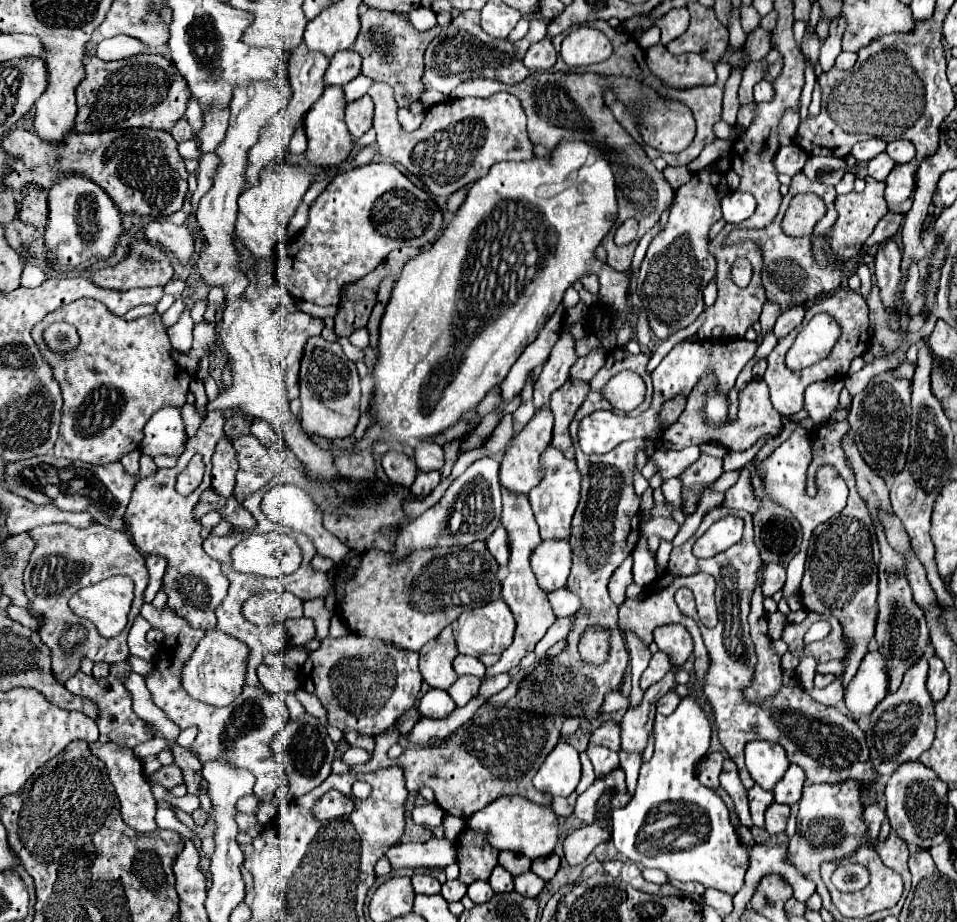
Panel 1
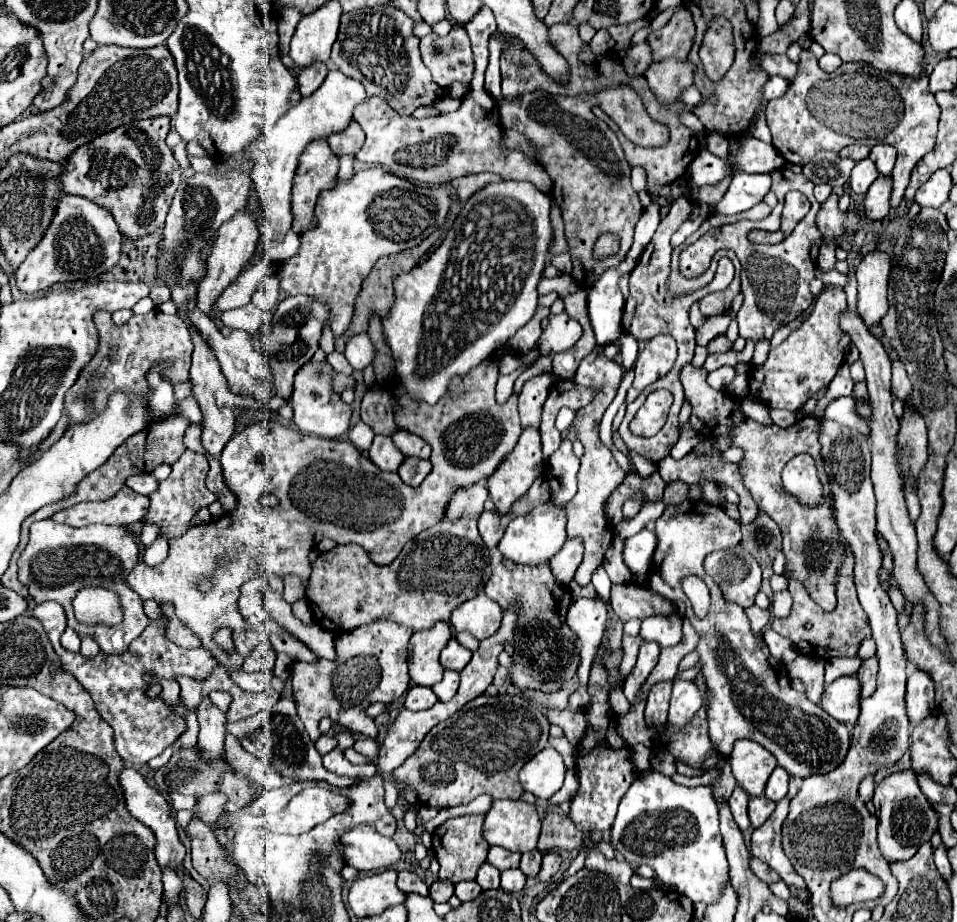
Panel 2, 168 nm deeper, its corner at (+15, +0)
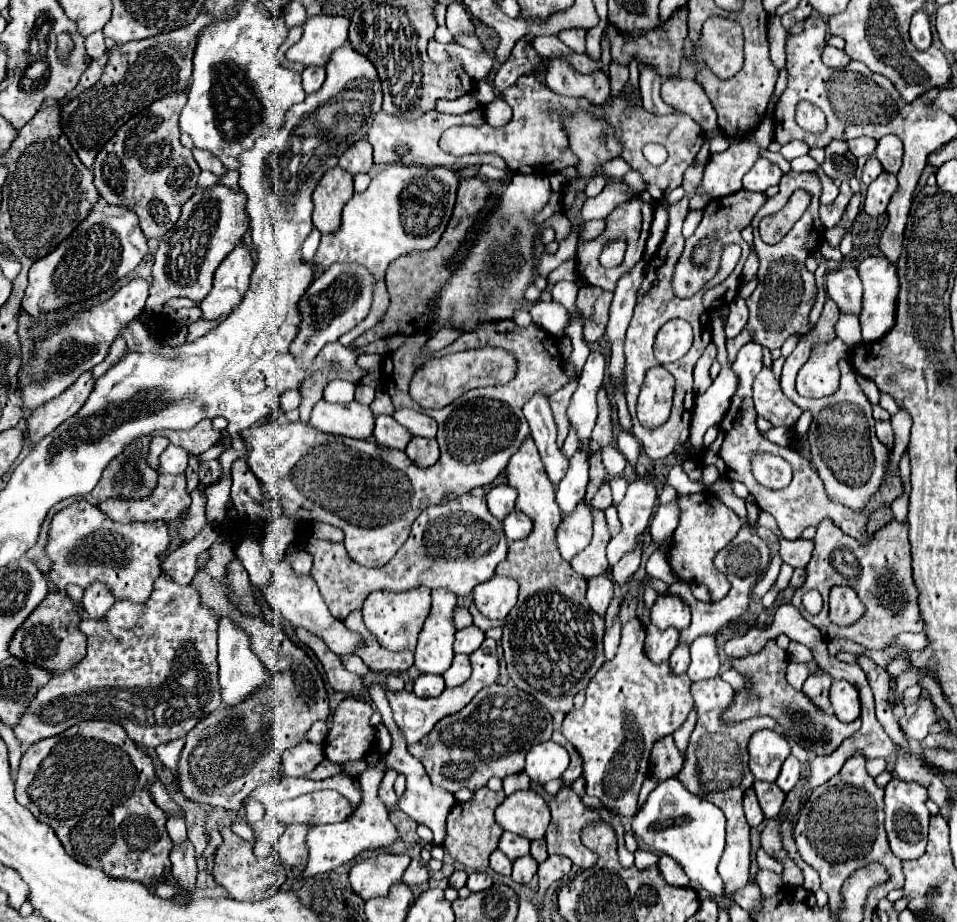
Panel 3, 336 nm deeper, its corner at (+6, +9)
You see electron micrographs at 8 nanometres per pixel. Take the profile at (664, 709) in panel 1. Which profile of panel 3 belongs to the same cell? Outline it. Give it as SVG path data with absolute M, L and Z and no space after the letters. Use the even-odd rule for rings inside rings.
M679 642L677 648L671 652L669 664L671 664L675 674L683 674L687 670L687 666L689 666L689 644Z

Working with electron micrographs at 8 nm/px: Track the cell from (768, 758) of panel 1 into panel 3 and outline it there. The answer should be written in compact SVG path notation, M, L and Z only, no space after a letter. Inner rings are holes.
M757 730L749 740L749 768L757 780L775 782L789 754L789 742L775 730Z

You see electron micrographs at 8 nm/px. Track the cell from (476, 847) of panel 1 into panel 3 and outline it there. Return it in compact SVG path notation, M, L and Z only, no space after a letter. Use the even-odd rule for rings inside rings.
M481 788L467 802L457 802L447 818L447 836L443 840L443 848L451 854L453 860L461 862L469 872L481 872L489 868L489 856L497 848L503 830L495 822L495 808L505 800L505 792L491 792L489 788Z

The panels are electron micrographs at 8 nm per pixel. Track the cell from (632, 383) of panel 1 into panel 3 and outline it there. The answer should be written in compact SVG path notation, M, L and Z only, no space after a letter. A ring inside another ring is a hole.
M571 380L569 384L565 384L561 390L557 390L551 398L549 398L549 406L551 406L551 412L553 412L553 420L557 424L557 444L561 446L567 432L569 432L569 418L567 418L567 406L569 406L569 400L573 396L577 388L577 380Z

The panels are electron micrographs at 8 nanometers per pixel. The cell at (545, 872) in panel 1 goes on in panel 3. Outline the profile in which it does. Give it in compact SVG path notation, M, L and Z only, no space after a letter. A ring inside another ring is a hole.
M533 840L531 842L531 856L537 860L537 862L543 862L549 854L547 854L547 848L545 848L545 840Z

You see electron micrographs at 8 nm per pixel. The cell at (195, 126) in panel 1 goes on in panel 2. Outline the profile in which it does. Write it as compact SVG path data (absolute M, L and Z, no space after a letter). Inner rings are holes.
M181 141L172 149L175 159L183 170L190 168L190 163L186 153L186 144L187 142Z

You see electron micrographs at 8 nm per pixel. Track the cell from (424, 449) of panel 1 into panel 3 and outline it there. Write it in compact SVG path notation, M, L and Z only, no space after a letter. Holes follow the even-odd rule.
M401 408L401 410L395 410L393 418L405 426L413 436L423 436L423 438L435 438L437 434L437 422L423 414L423 412L417 412L417 410L409 410L409 408Z

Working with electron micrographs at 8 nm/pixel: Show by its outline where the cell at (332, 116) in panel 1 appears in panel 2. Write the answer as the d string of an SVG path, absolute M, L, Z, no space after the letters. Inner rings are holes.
M314 139L312 143L308 143L304 153L300 155L300 163L298 163L298 169L296 169L296 179L292 183L292 213L296 215L296 223L292 223L292 229L296 233L302 233L304 229L312 227L316 199L318 199L320 191L332 187L336 175L338 175L338 157L332 155L332 149L328 149L326 139Z

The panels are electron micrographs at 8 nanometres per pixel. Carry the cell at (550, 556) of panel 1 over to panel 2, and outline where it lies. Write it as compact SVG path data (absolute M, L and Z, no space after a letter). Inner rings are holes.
M540 505L532 513L516 517L508 523L502 541L498 543L498 549L502 555L512 559L516 565L544 565L548 563L564 545L566 541L566 515L564 509L554 505Z

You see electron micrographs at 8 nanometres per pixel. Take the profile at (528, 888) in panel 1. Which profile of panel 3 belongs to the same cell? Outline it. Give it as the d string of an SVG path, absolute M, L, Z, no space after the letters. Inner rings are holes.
M523 856L513 862L511 878L519 884L527 884L535 876L535 872L537 872L537 862L531 856Z

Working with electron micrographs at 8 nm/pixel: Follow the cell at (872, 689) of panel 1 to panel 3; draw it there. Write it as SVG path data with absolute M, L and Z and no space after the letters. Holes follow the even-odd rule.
M835 680L831 684L831 704L835 708L835 716L841 722L853 722L855 718L859 718L861 702L857 688L845 680Z

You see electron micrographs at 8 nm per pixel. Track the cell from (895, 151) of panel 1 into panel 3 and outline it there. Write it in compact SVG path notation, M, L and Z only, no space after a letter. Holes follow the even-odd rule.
M883 136L877 142L875 156L881 162L885 172L897 174L899 168L901 168L901 158L903 158L903 142L897 140L895 136Z

